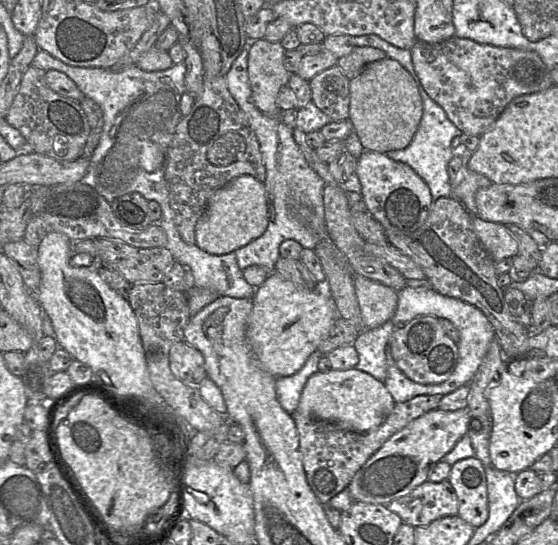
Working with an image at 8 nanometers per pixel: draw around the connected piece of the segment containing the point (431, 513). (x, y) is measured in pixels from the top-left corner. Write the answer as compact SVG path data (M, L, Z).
M427 480L409 494L388 503L386 508L412 527L423 527L443 517L458 515L458 498L448 480Z

